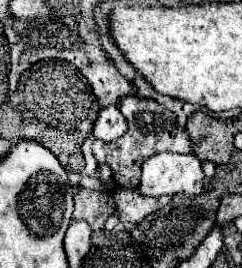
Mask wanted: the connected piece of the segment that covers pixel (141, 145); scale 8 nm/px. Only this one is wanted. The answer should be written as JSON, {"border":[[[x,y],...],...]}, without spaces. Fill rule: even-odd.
{"border":[[[124,96],[122,104],[120,104],[120,112],[124,114],[124,118],[128,122],[128,132],[122,138],[118,138],[116,142],[94,140],[94,144],[92,144],[92,154],[94,154],[96,162],[100,166],[106,164],[112,168],[112,178],[118,186],[136,188],[140,184],[140,166],[152,154],[166,152],[166,150],[192,152],[192,142],[190,142],[190,136],[186,134],[186,130],[184,128],[180,130],[176,116],[170,110],[166,110],[164,106],[160,106],[156,100]]]}

